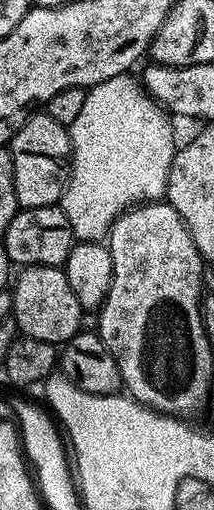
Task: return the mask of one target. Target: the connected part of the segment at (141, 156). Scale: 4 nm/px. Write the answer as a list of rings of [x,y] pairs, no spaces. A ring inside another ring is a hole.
[[[129,73],[121,74],[115,78],[104,80],[100,84],[89,87],[86,90],[86,99],[84,100],[84,108],[80,108],[80,116],[76,116],[76,120],[68,127],[70,136],[70,149],[72,151],[68,159],[68,177],[66,179],[66,191],[62,194],[62,201],[60,203],[62,211],[68,216],[68,224],[72,228],[75,239],[78,242],[97,242],[105,239],[109,235],[111,227],[122,214],[127,213],[131,208],[139,204],[149,204],[162,199],[166,196],[166,181],[168,180],[168,172],[170,165],[176,153],[176,145],[174,146],[174,126],[171,115],[159,103],[155,102],[149,94],[146,93],[145,86],[137,77],[130,78]]]

